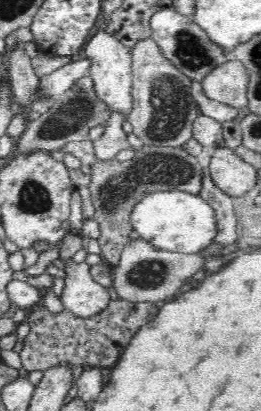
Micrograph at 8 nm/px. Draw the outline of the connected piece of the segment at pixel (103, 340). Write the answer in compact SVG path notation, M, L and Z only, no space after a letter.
M110 298L107 304L91 316L78 316L66 308L52 313L45 307L34 307L27 311L25 321L30 325L22 349L20 349L20 365L26 371L44 371L52 366L93 365L103 370L113 367L123 346L143 323L152 321L158 313L154 302L131 302L124 298Z

